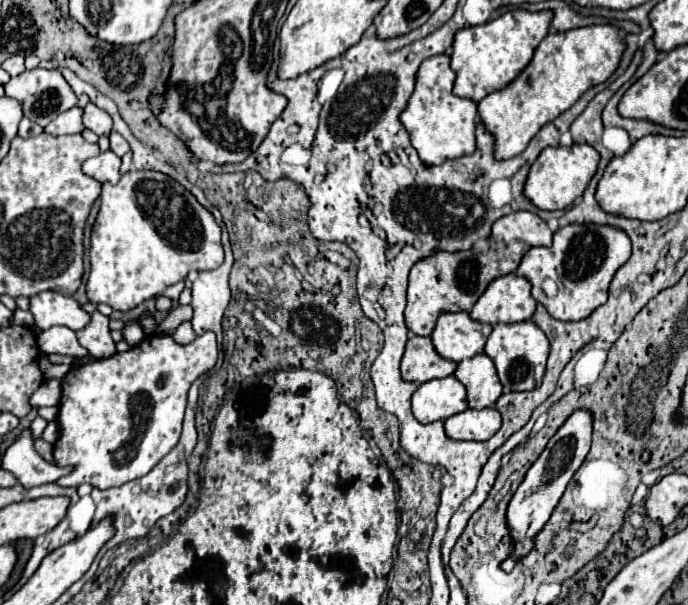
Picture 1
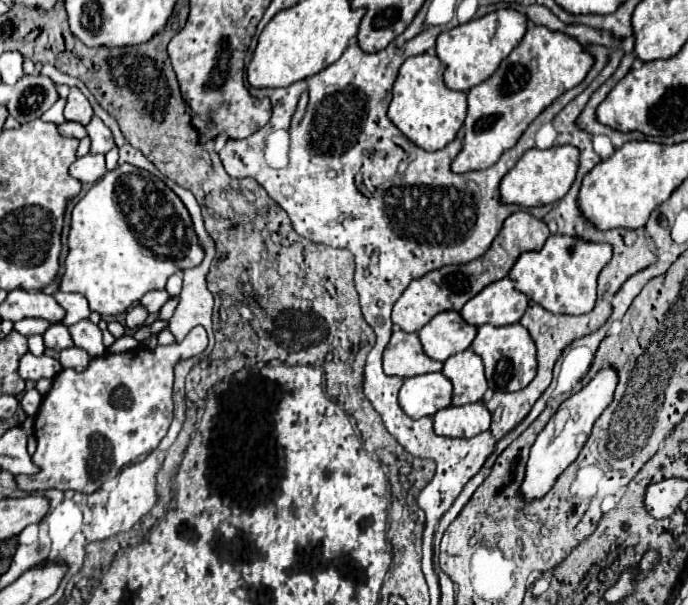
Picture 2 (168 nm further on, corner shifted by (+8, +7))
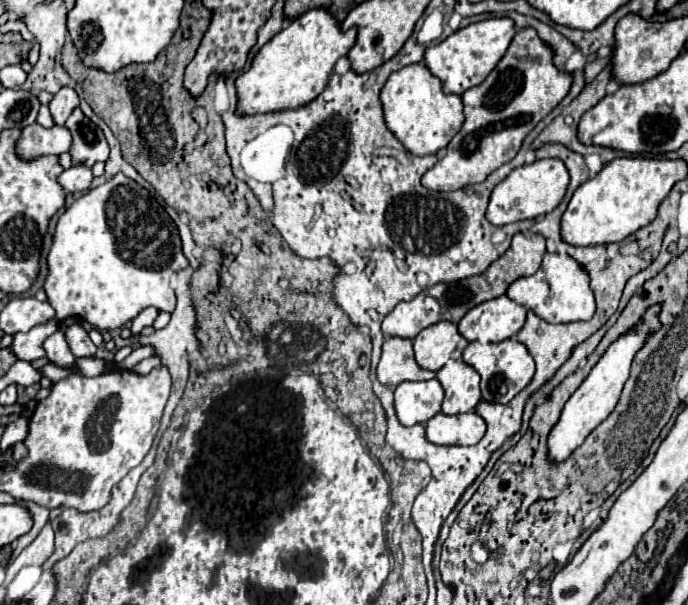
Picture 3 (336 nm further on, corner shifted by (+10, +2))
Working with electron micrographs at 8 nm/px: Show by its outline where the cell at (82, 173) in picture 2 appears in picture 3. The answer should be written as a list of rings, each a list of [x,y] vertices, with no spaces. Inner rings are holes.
[[[73,166],[69,170],[63,170],[63,174],[57,178],[57,182],[63,186],[65,192],[83,192],[89,188],[93,180],[91,168],[87,166]]]

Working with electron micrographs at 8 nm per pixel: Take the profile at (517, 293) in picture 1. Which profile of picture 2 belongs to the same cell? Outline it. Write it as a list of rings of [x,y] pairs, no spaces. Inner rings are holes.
[[[503,277],[469,299],[461,309],[461,317],[477,327],[485,323],[511,325],[521,319],[528,303],[527,295],[517,291],[509,277]]]

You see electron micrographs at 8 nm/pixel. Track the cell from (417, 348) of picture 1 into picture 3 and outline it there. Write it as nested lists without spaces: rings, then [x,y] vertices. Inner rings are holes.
[[[387,338],[377,366],[377,380],[389,388],[405,380],[431,380],[435,372],[419,368],[413,356],[413,344],[407,338]]]

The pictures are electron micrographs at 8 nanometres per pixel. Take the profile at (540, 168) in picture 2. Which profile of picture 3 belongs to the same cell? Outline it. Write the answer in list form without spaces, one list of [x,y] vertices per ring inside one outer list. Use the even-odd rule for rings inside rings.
[[[545,158],[545,160],[537,160],[529,166],[521,166],[521,168],[513,170],[503,182],[499,182],[493,188],[485,218],[495,226],[505,226],[511,222],[533,220],[541,214],[549,214],[563,200],[567,186],[569,186],[569,172],[565,170],[563,162]]]

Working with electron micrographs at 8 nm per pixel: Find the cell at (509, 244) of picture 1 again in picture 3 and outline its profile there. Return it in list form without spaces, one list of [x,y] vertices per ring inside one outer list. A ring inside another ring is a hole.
[[[515,234],[513,242],[509,246],[509,250],[497,260],[493,262],[485,274],[479,276],[471,276],[471,278],[463,278],[451,284],[435,284],[431,288],[427,288],[425,292],[421,292],[417,298],[413,298],[411,302],[401,302],[395,306],[393,312],[387,314],[387,318],[381,324],[383,336],[399,336],[399,338],[409,338],[413,340],[423,328],[447,320],[457,324],[471,308],[475,308],[477,304],[483,304],[487,300],[499,298],[507,292],[507,288],[525,276],[535,274],[541,268],[541,258],[545,254],[545,238],[543,236],[523,236],[523,234]]]

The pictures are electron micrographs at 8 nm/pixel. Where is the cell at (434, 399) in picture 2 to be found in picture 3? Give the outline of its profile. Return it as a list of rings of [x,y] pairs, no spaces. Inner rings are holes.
[[[433,378],[427,382],[401,382],[395,388],[395,412],[403,426],[425,424],[441,410],[443,388]]]

